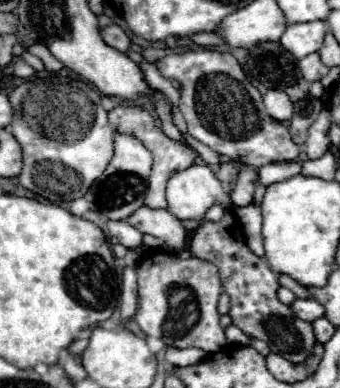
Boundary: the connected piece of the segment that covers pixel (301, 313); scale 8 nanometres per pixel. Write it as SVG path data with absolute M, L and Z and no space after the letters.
M298 298L298 300L294 300L294 302L290 304L290 310L292 310L300 320L306 320L306 322L314 322L316 318L324 316L324 308L322 308L322 304L318 304L316 300L302 300L302 298Z

